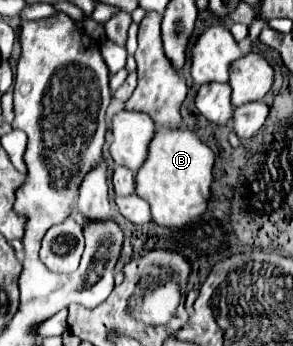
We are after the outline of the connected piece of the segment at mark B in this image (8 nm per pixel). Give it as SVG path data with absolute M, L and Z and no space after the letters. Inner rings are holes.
M157 130L149 146L149 156L135 176L137 194L151 204L153 222L163 228L181 230L203 216L207 212L207 204L211 200L211 184L215 180L213 164L215 152L191 130Z

